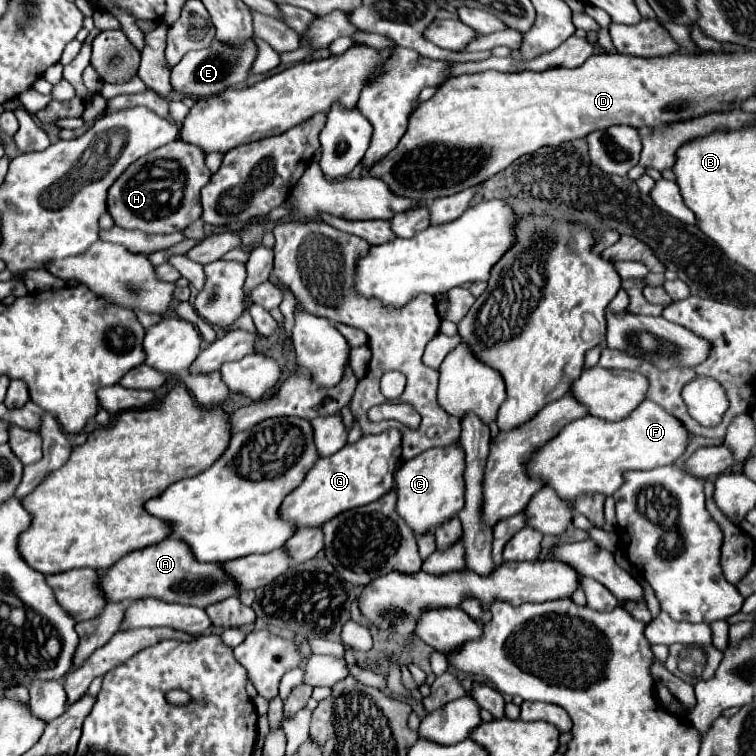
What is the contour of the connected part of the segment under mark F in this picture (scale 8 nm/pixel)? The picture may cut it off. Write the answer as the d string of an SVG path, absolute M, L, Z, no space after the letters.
M645 400L641 402L641 406L637 406L637 410L633 410L627 418L619 422L603 422L593 416L573 420L555 438L551 438L533 452L531 460L525 464L525 472L529 478L541 480L543 486L553 488L557 496L573 508L577 498L581 498L583 494L613 496L613 492L623 484L623 472L627 470L651 470L657 466L673 464L685 452L685 446L687 446L685 426L677 418L667 414L659 404Z

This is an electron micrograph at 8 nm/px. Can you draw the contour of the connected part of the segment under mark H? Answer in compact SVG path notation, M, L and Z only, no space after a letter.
M175 140L133 162L109 188L107 210L115 226L143 230L147 234L171 234L185 230L201 216L199 192L211 178L203 160L205 154L197 146Z

